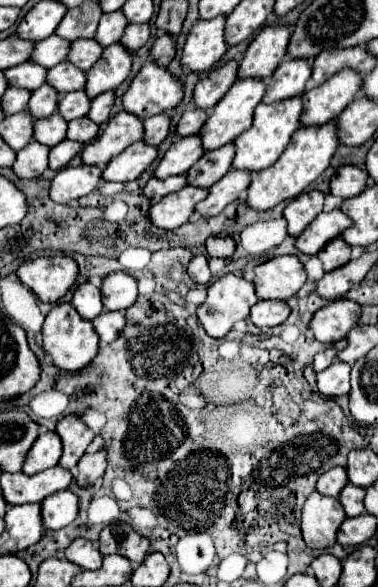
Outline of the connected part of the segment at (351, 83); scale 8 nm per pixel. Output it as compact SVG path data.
M342 69L324 85L312 91L304 91L302 93L304 111L300 123L304 127L330 123L342 113L344 107L348 107L348 103L358 95L360 87L362 87L362 75L358 75L352 69Z

